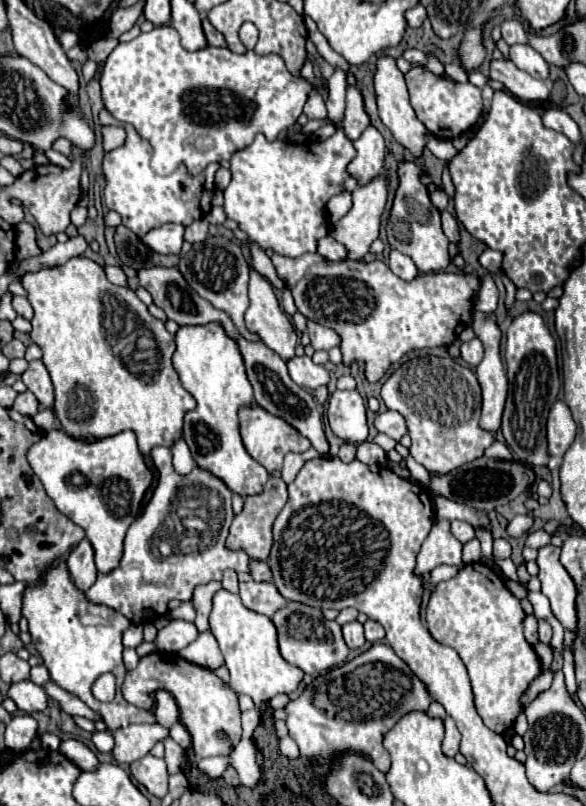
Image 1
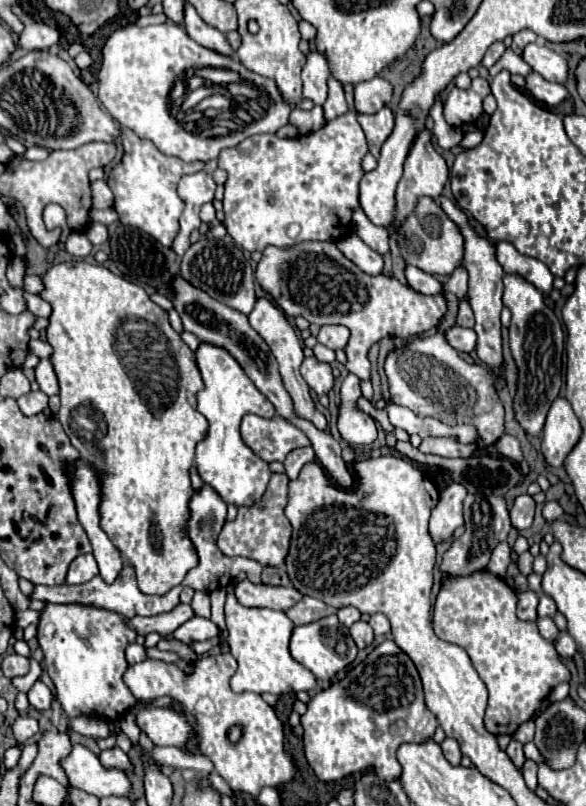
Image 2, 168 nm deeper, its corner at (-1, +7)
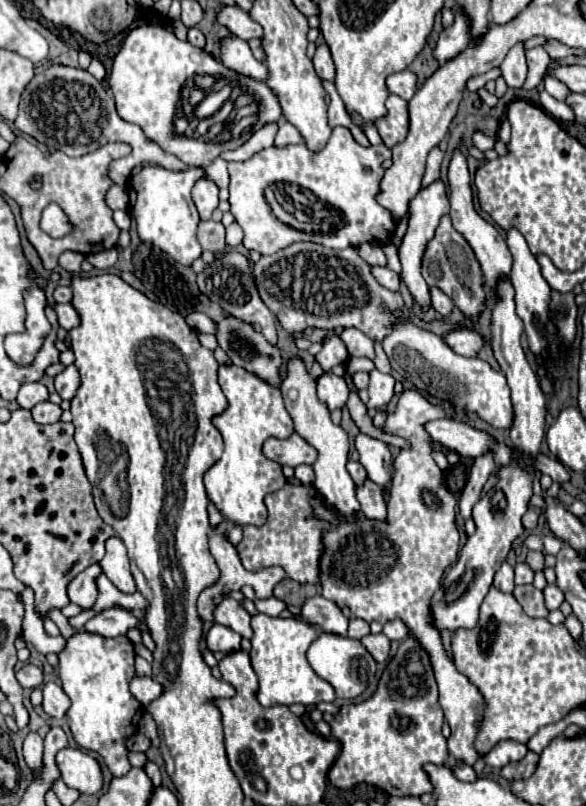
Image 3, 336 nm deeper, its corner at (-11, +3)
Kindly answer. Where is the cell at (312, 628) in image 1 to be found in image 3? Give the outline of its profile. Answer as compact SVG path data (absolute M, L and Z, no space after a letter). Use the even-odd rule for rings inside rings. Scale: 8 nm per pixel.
M321 633L307 651L307 661L313 667L313 671L329 681L335 689L335 693L343 699L353 699L365 691L367 679L375 675L377 663L373 657L369 657L369 651L361 645L361 641L353 641L351 637L341 637L339 633Z

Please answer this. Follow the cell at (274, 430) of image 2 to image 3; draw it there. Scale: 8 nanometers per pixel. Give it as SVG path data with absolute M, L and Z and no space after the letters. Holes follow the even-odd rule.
M297 433L289 435L287 439L269 437L269 441L265 441L263 445L263 453L271 461L277 461L279 465L289 465L289 467L297 467L303 463L313 465L317 459L317 449L313 449L313 445L309 445Z

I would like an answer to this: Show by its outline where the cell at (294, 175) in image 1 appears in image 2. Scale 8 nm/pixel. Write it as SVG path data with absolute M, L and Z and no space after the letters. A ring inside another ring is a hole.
M345 113L333 121L327 121L325 127L321 127L315 133L303 135L303 137L295 137L295 139L279 139L273 133L265 133L265 135L251 135L245 141L241 141L237 147L231 149L223 149L223 153L217 159L217 165L227 171L227 181L225 181L225 197L223 197L223 211L225 211L225 227L229 231L229 235L233 237L235 245L239 245L241 249L253 253L253 251L263 251L267 245L275 245L275 247L291 247L297 241L339 241L341 237L351 233L351 217L353 211L359 209L359 181L363 177L363 167L361 161L367 155L367 141L363 135L361 125L357 123L355 113Z

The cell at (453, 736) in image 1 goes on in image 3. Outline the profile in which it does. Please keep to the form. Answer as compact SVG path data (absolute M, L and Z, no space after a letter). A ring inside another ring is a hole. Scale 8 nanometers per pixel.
M457 761L457 763L455 763L453 773L455 773L455 777L461 779L461 781L475 781L475 779L477 779L473 767L471 767L471 765L465 765L463 761Z

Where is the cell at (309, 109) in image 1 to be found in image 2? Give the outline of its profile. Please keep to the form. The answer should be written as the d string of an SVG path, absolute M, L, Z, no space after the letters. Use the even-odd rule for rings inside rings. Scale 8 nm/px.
M309 51L301 79L303 79L303 97L311 99L315 105L323 105L327 99L327 79L329 79L329 65L325 57L319 55L317 51Z

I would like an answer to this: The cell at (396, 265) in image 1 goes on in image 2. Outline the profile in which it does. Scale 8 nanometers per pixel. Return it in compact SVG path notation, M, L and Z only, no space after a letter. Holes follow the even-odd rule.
M407 265L405 277L407 277L409 285L411 285L415 291L423 293L423 295L437 295L437 293L441 295L441 293L443 293L443 285L441 285L433 275L423 273L421 269L417 269L417 267L413 267L413 265Z

